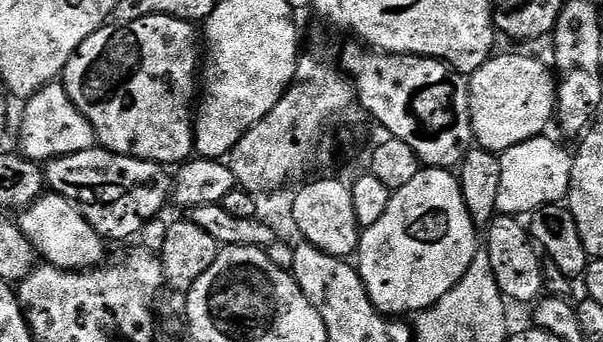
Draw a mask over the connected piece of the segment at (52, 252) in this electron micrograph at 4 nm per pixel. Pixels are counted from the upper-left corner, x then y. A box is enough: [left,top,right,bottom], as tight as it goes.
[17,191,107,272]

